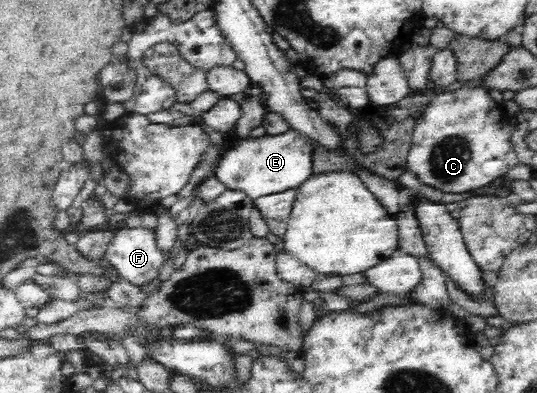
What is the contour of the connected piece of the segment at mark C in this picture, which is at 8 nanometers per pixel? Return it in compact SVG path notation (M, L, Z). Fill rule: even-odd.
M458 88L434 96L418 116L413 128L413 139L407 156L407 169L416 174L422 184L438 188L442 192L458 194L475 191L502 177L518 164L516 152L510 145L510 117L484 88Z

